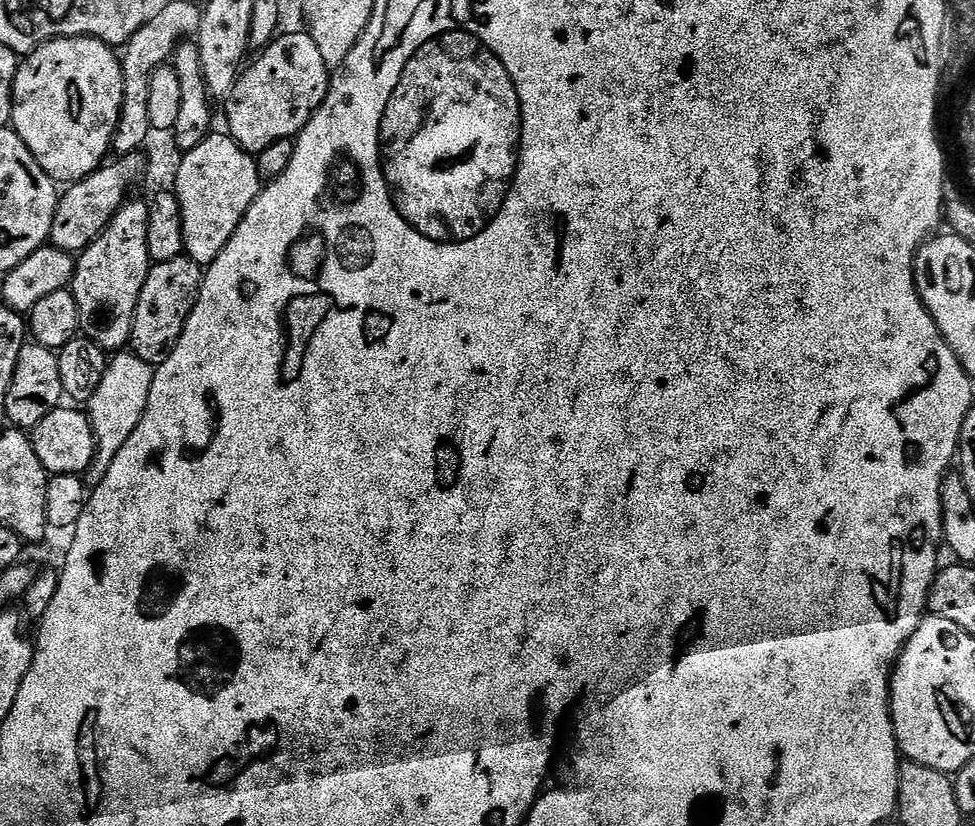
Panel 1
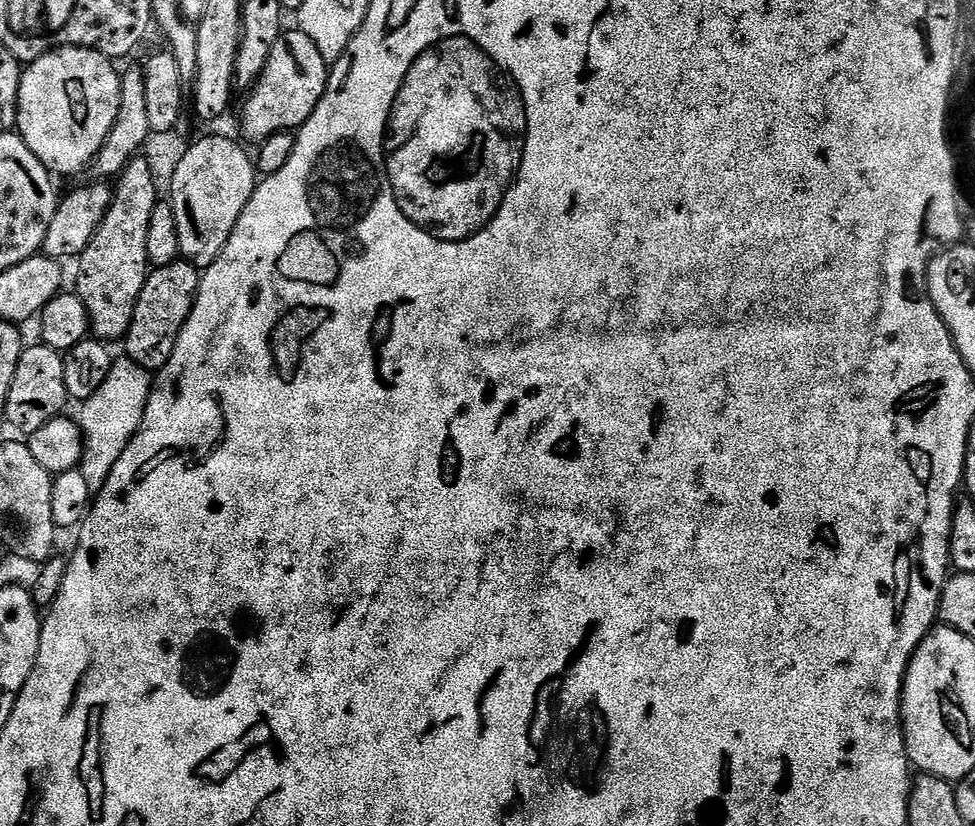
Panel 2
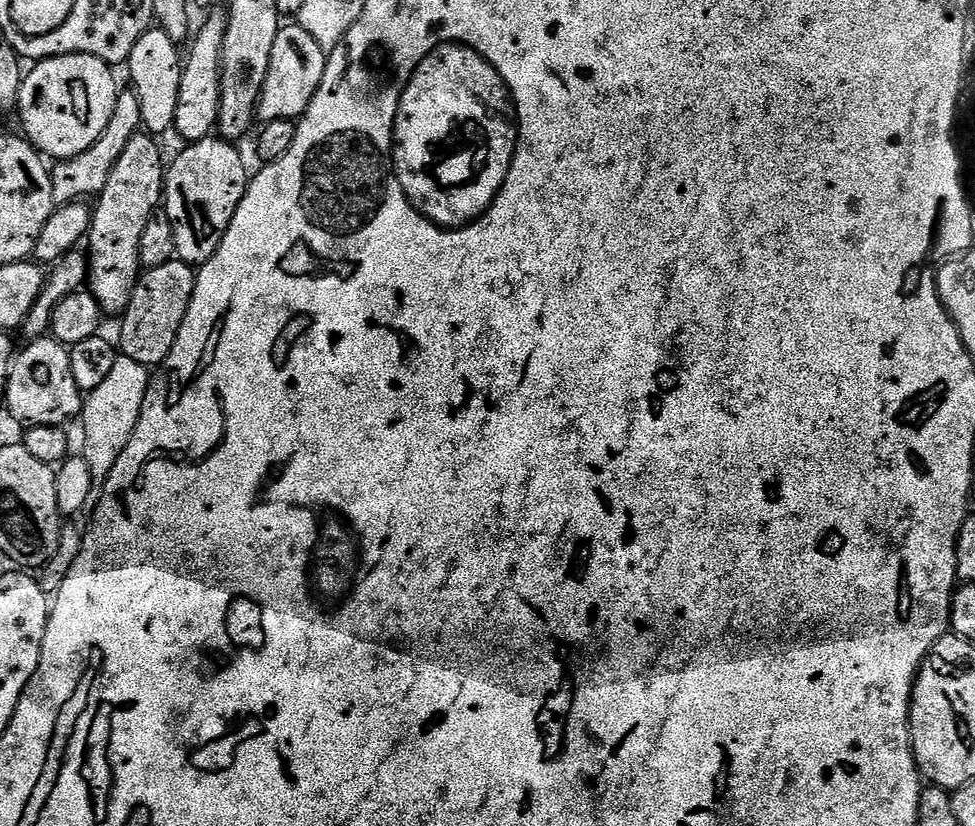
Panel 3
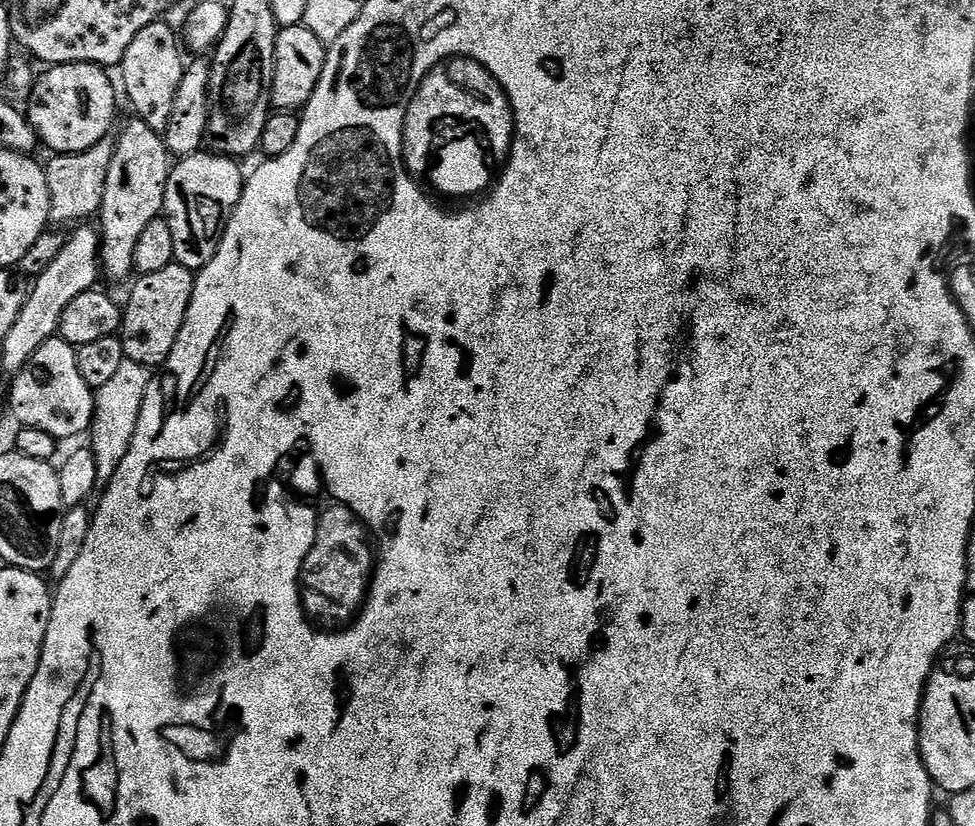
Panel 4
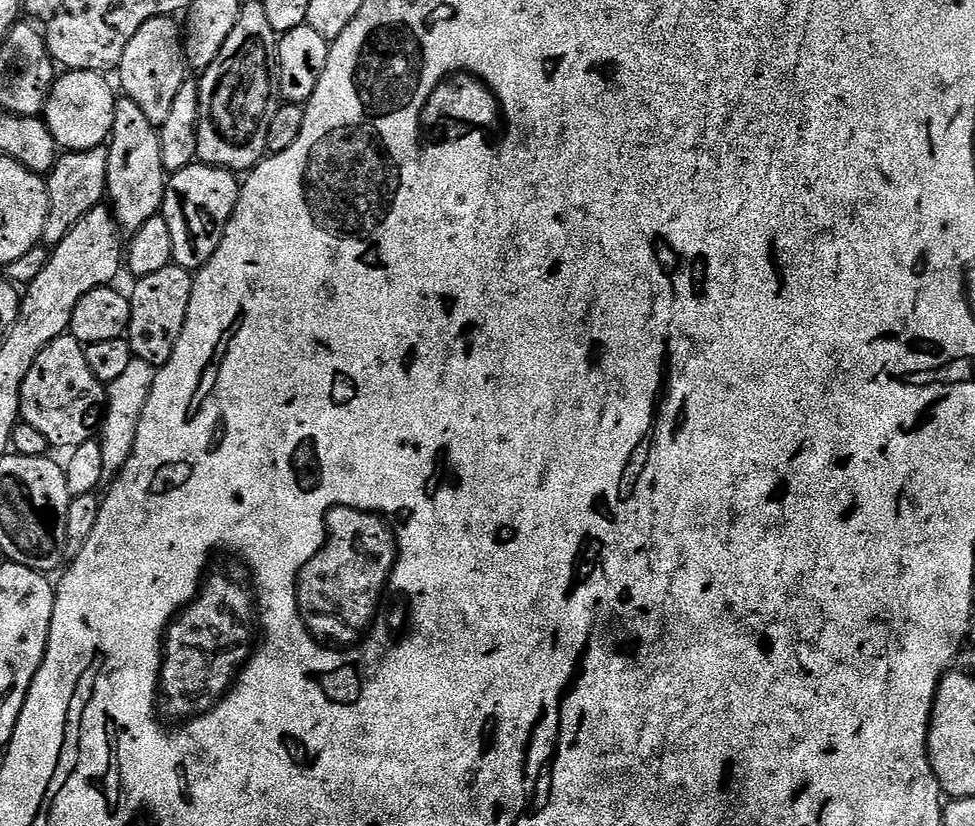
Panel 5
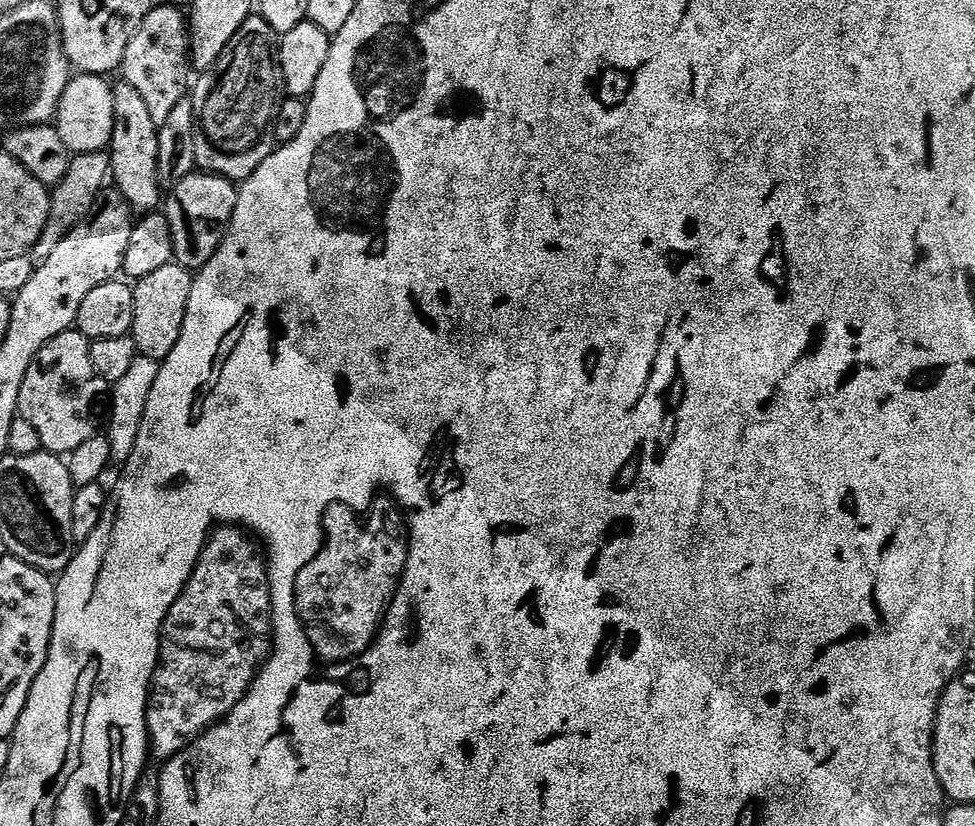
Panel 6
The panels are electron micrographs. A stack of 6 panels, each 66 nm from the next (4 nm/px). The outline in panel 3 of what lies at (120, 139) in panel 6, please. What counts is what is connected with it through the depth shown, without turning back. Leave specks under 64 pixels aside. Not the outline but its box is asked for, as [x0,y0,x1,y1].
[86,134,166,317]

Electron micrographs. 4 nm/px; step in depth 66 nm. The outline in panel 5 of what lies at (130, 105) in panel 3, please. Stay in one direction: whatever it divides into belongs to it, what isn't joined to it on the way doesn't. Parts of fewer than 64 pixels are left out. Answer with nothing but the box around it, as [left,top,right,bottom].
[43,146,108,246]

